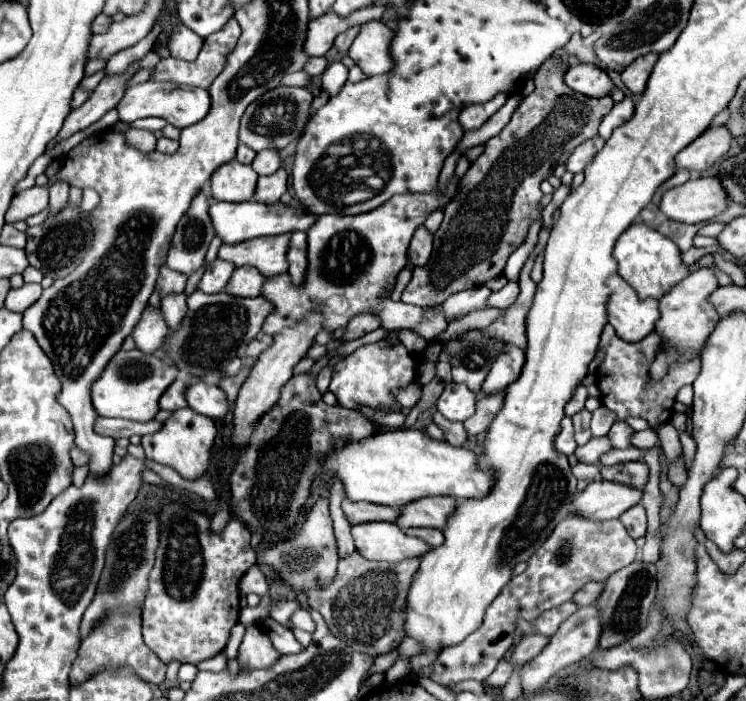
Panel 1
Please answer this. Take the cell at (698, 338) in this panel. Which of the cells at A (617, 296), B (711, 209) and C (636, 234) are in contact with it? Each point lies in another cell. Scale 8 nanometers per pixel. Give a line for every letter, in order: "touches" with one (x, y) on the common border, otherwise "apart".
A: touches (659, 315)
B: apart
C: touches (674, 285)

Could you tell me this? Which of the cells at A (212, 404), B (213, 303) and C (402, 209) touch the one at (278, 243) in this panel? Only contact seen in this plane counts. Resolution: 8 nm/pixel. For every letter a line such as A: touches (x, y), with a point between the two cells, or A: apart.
A: apart
B: apart
C: touches (276, 275)

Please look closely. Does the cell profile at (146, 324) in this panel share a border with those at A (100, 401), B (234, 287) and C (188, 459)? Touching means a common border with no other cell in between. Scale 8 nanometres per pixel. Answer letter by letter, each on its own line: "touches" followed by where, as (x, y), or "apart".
A: touches (143, 352)
B: apart
C: apart

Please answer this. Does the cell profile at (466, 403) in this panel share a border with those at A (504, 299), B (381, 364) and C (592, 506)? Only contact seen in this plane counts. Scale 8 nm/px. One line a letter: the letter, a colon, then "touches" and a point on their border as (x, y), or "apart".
A: apart
B: apart
C: apart

